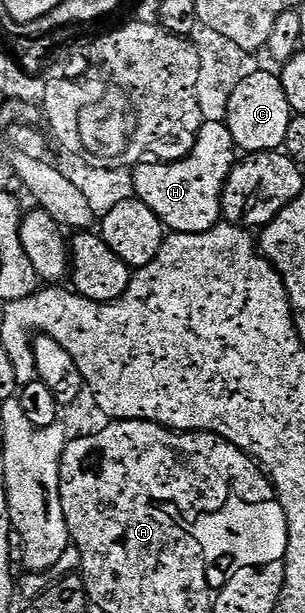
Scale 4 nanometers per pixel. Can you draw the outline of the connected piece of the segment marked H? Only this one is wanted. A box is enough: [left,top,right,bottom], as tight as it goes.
[133,119,236,233]

